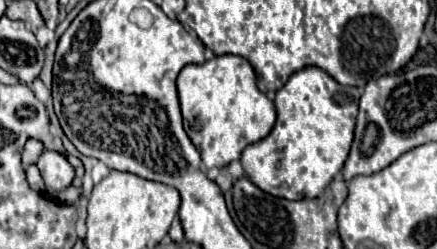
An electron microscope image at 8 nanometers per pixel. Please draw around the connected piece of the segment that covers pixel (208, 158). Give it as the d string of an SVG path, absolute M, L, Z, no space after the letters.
M217 55L201 65L185 65L177 77L183 109L183 127L201 153L203 165L225 167L241 157L241 151L267 137L275 125L275 105L255 85L255 71L239 55Z

